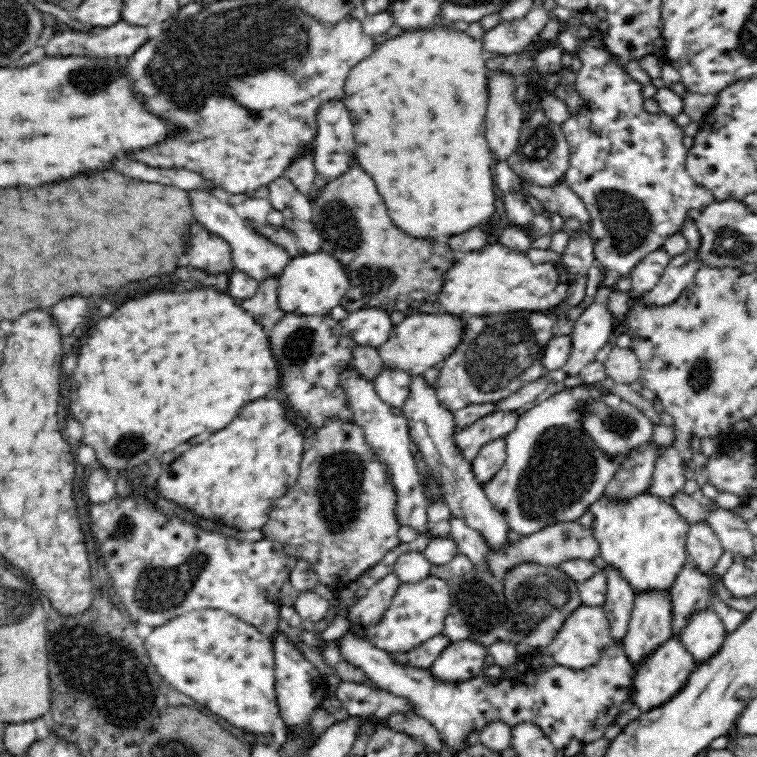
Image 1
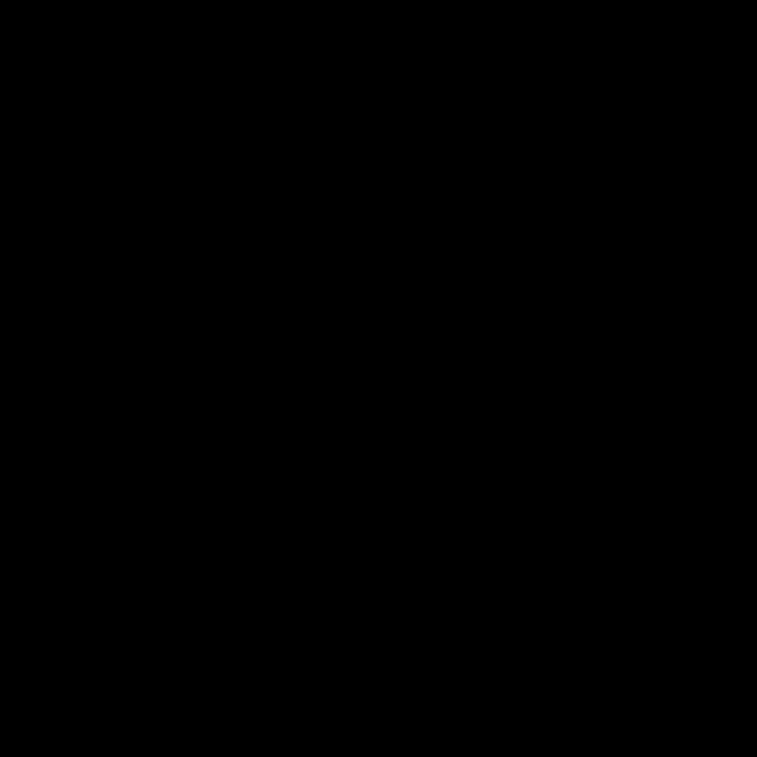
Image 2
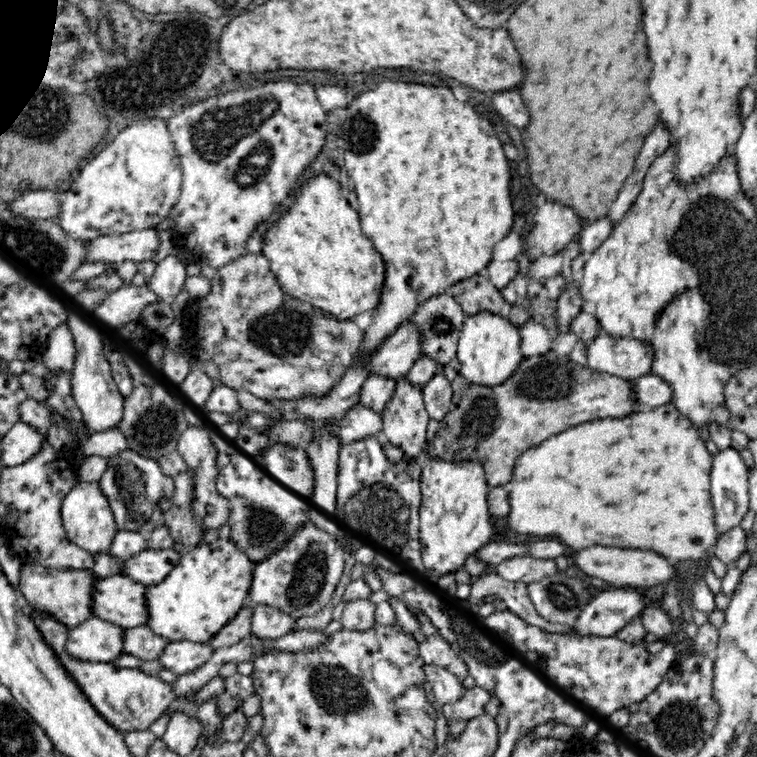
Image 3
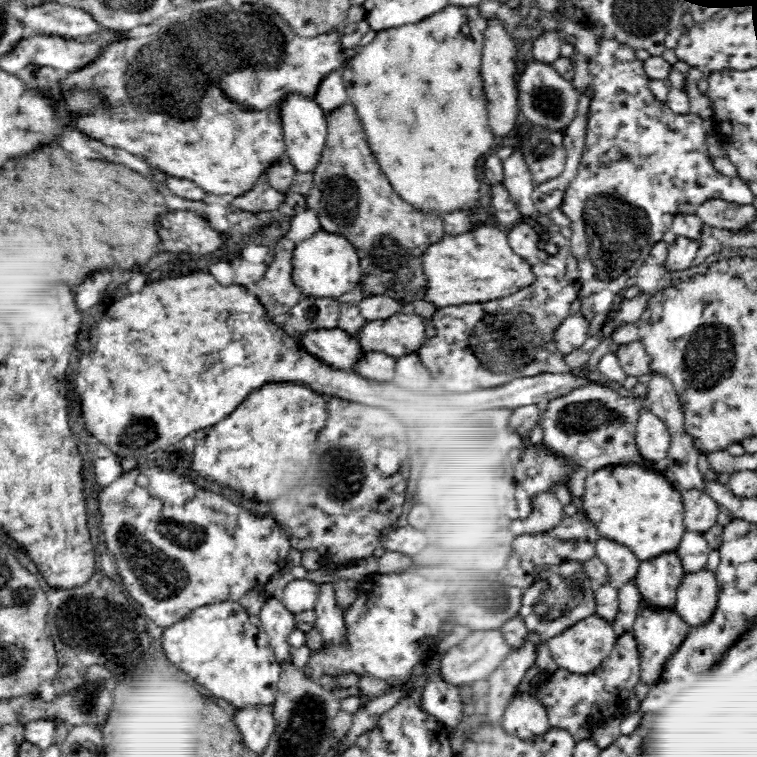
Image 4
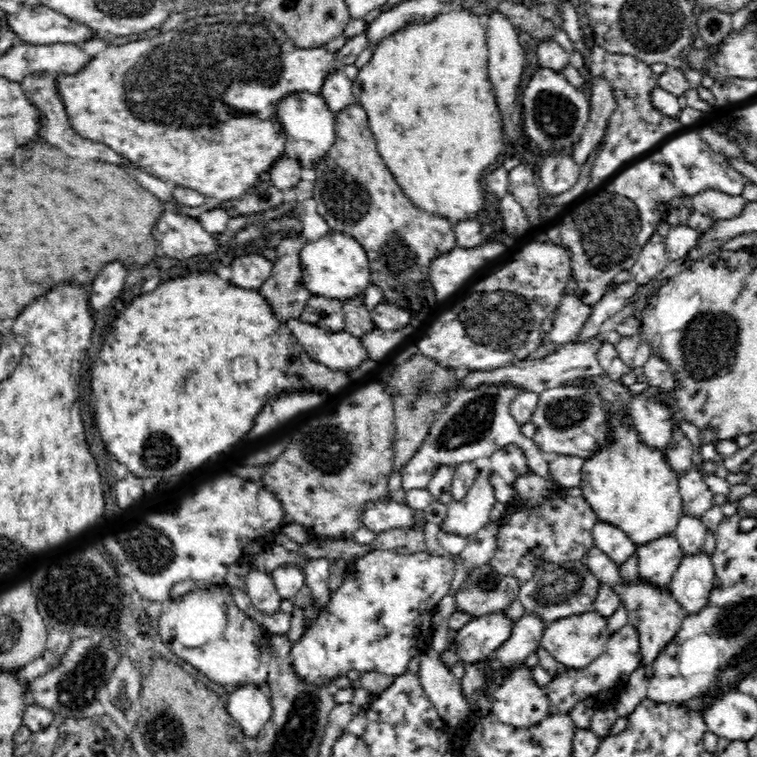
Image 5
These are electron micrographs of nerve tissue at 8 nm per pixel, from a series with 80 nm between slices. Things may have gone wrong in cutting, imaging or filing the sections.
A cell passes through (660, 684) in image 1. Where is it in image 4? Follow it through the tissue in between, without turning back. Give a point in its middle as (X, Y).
(659, 634)

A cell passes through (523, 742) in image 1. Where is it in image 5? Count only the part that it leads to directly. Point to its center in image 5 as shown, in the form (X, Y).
(518, 702)

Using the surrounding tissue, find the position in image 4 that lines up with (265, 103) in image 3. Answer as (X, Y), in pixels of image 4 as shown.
(120, 538)

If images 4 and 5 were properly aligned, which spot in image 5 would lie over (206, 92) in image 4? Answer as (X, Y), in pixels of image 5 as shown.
(211, 100)

